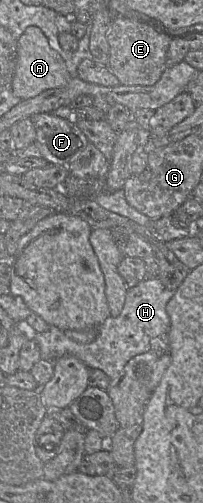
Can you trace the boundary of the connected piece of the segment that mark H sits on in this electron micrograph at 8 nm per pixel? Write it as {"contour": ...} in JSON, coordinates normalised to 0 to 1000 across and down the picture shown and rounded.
{"contour":[[[788,555],[709,557],[635,573],[601,622],[581,630],[537,628],[483,650],[478,670],[438,684],[360,678],[276,650],[153,664],[192,686],[202,714],[271,718],[320,706],[369,708],[429,730],[493,734],[542,753],[562,753],[645,712],[744,698],[739,680],[754,672],[798,662],[833,662],[837,630],[823,606],[857,584],[862,579],[823,575]]]}

